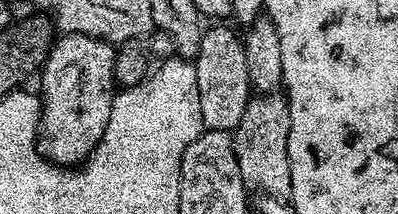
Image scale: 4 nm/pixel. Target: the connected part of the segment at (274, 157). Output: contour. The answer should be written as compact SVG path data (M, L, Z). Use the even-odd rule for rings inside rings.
M275 92L265 100L251 97L240 124L232 132L236 164L240 164L240 176L247 191L262 190L266 196L289 195L292 176L288 164L288 128L290 127L290 104L281 93Z

